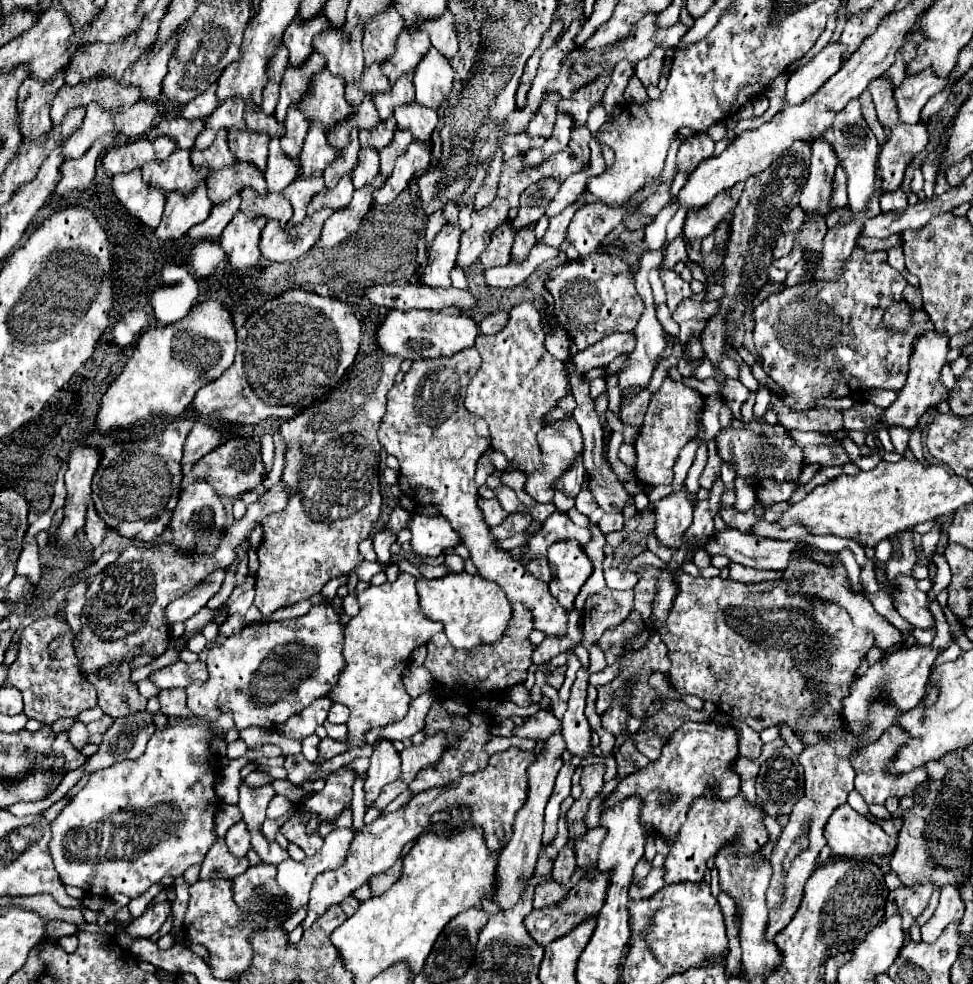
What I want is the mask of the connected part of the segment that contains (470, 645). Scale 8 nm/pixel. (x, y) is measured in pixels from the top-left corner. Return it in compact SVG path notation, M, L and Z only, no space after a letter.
M450 573L442 579L418 579L416 581L420 607L424 615L432 621L440 621L444 625L444 633L456 649L474 649L480 645L496 643L506 627L508 619L512 619L512 605L500 587L492 581L484 581L478 573Z

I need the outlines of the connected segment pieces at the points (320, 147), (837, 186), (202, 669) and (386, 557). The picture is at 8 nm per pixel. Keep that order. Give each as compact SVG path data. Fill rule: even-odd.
M312 123L310 131L306 135L304 141L304 149L300 155L300 165L302 165L302 175L314 175L316 171L324 173L324 167L328 167L328 163L336 161L338 153L336 149L330 147L324 127L320 123Z
M838 163L836 175L834 175L834 187L832 187L832 209L844 207L848 203L848 187L846 187L846 177L844 177L844 169Z
M178 661L174 665L168 665L164 669L158 669L150 675L150 681L158 689L172 689L172 687L186 687L194 679L206 679L206 665L202 661L196 661L192 665Z
M382 529L378 533L374 533L374 551L378 555L378 563L382 567L382 571L386 573L386 569L390 567L390 559L392 559L392 553L390 553L390 545L396 541L396 535L388 529Z

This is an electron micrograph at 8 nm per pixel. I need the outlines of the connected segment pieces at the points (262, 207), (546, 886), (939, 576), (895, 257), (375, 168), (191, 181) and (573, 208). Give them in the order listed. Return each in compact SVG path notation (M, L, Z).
M244 189L240 193L240 197L242 197L240 211L248 217L276 219L280 223L280 227L284 227L292 217L292 205L280 193L268 193L266 197L260 197L260 195L256 195L256 191Z
M582 869L576 871L576 875L572 877L572 881L570 881L568 885L558 885L558 883L554 883L554 881L546 881L546 883L542 883L540 887L536 887L536 893L534 893L534 909L556 905L556 903L566 895L566 891L568 891L580 877L584 877L584 875L582 875Z
M934 553L934 563L936 563L938 571L936 571L934 587L932 587L932 589L927 593L928 602L931 602L932 599L935 599L942 589L946 589L946 587L950 585L950 567L948 567L948 563L946 563L944 555L940 555L940 553Z
M902 246L893 247L892 249L887 250L887 253L889 265L894 267L897 271L900 271L908 284L916 286L916 276L908 274L908 271L906 270Z
M364 147L360 149L360 157L358 157L358 165L352 171L352 183L356 189L366 187L368 181L372 183L372 179L376 179L380 171L380 159L378 159L378 151L372 147Z
M180 149L174 151L164 163L152 161L142 167L144 183L164 193L172 193L176 189L180 193L190 193L194 191L196 183L206 179L206 175L208 169L200 167L194 171L194 167L190 165L190 151L180 151Z
M584 189L584 193L580 193L580 197L578 197L576 203L568 205L562 213L558 213L556 217L550 219L548 231L546 231L546 235L542 237L542 241L544 241L546 245L550 245L550 247L560 247L560 243L564 241L564 233L566 233L566 227L568 227L570 219L574 217L574 213L576 213L582 205L586 205L586 195L588 195L588 189Z

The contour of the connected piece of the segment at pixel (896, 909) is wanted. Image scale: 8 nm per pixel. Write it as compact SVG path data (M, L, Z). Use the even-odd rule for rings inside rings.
M920 885L920 887L900 887L890 891L888 901L886 901L886 915L902 915L904 911L912 915L912 919L918 919L922 911L928 905L928 899L932 895L930 885Z

